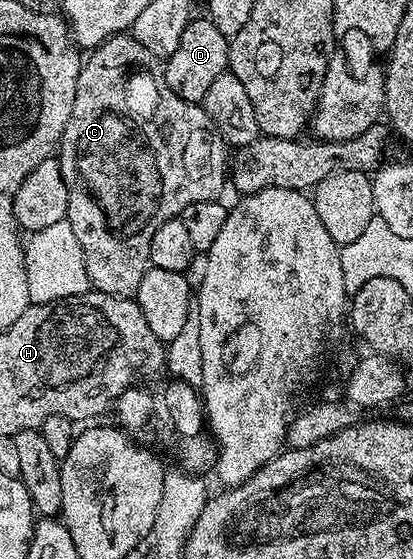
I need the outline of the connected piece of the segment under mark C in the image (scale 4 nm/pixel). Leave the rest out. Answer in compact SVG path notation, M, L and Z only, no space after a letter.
M129 33L115 35L105 40L86 56L79 76L77 77L77 97L73 101L73 113L69 117L69 125L65 125L63 139L57 148L59 168L63 180L69 184L69 205L67 206L67 222L73 225L73 233L77 233L77 241L81 241L81 253L85 253L85 269L89 273L89 281L94 290L110 295L119 295L122 299L130 299L141 285L141 277L145 277L147 268L151 266L149 257L149 241L153 241L153 233L165 225L165 221L182 216L185 205L193 205L193 201L209 201L222 196L223 186L229 183L229 145L213 125L213 121L204 113L197 103L187 103L169 85L163 76L164 64L145 45L141 45Z

